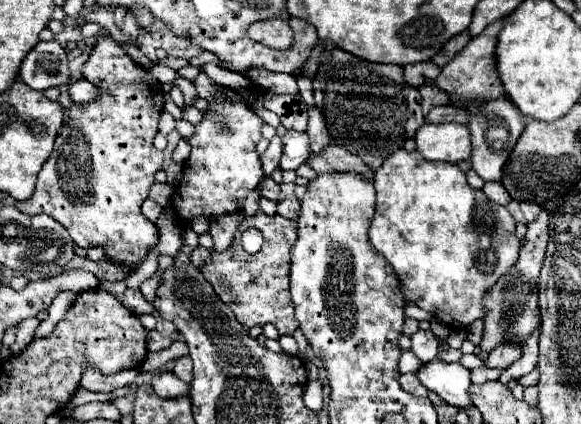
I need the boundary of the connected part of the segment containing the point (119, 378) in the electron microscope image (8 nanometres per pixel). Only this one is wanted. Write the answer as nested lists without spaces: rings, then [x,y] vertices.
[[[86,368],[82,372],[82,380],[80,384],[86,388],[86,390],[92,390],[92,392],[112,392],[116,388],[122,388],[122,386],[128,386],[134,378],[136,378],[138,370],[122,370],[122,372],[116,372],[116,374],[102,374],[94,368]]]

